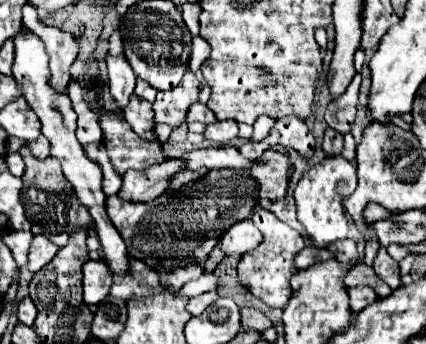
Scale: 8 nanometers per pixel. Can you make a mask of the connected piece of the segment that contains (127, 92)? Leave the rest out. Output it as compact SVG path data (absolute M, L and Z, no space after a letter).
M108 52L106 54L106 64L108 64L108 76L110 76L110 92L112 92L114 100L118 102L118 106L124 108L128 98L134 92L136 74L134 74L134 70L130 70L130 64L126 62L126 56L112 56Z

